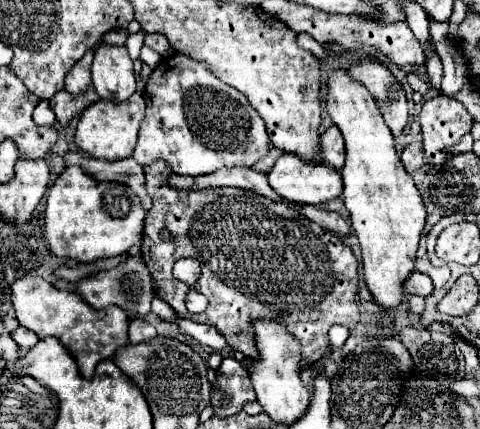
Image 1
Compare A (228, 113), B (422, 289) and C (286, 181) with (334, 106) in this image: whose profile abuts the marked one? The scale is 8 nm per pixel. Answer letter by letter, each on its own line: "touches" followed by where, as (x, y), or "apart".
A: apart
B: touches (404, 282)
C: touches (342, 184)

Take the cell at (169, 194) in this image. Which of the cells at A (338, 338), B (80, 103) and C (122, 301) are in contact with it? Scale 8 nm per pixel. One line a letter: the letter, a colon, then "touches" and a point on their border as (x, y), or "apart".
A: touches (330, 328)
B: apart
C: touches (149, 274)

